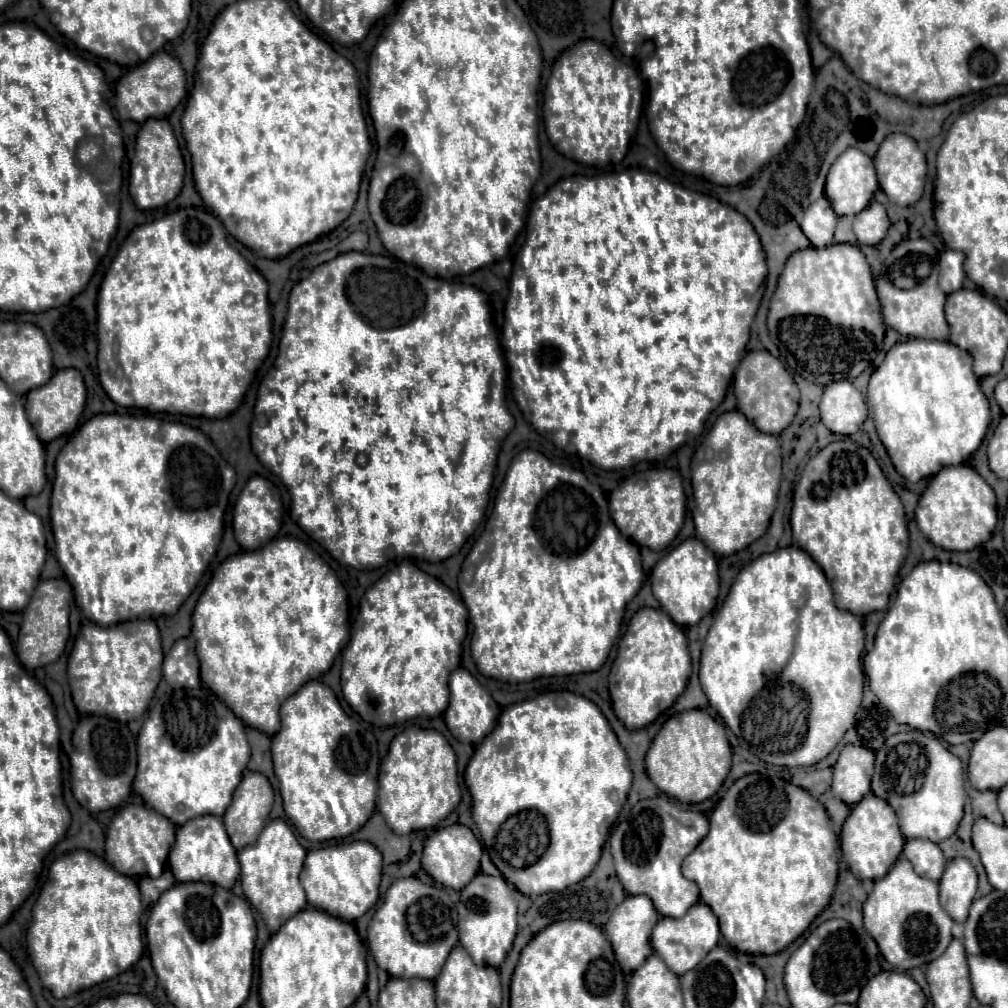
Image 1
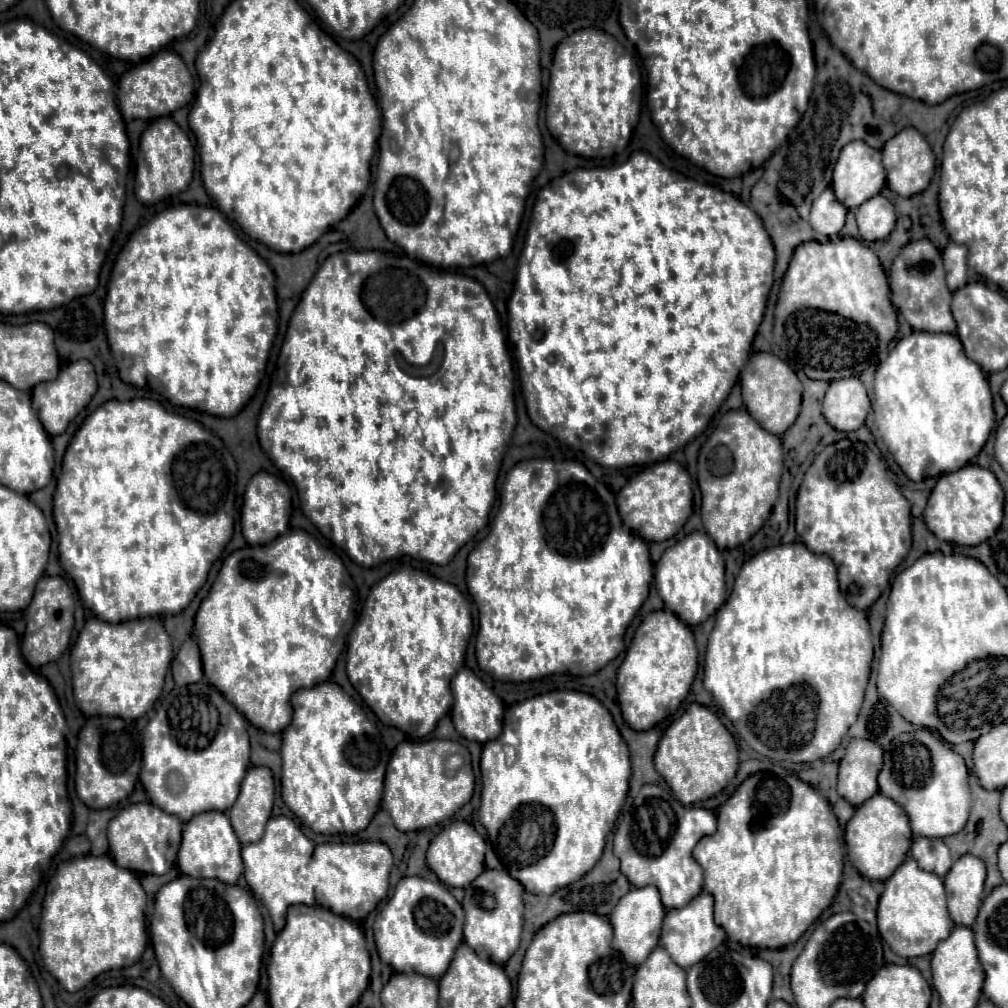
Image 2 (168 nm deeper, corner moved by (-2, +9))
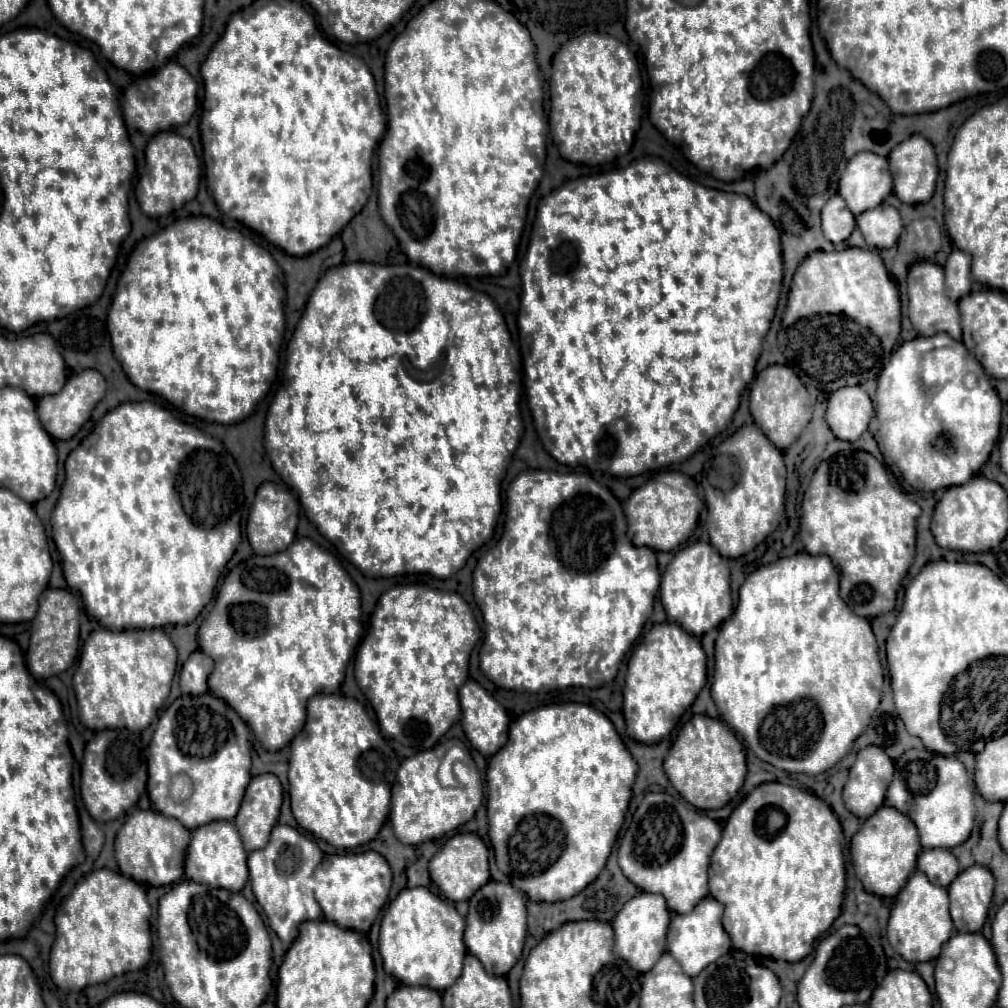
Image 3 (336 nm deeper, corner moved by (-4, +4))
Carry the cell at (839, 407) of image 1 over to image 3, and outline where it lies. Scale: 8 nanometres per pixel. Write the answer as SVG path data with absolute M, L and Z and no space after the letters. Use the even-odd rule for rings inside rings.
M846 386L830 394L826 422L836 438L856 442L868 430L872 416L870 396L860 386Z

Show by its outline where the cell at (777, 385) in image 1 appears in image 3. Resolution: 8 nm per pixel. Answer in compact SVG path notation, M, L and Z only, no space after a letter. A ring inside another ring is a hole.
M778 364L768 366L766 370L762 370L756 376L750 388L750 412L752 412L756 426L768 436L768 440L778 450L786 450L790 444L794 444L800 432L804 430L804 426L812 418L808 390L804 388L800 378L796 378L796 374L788 366L778 366Z

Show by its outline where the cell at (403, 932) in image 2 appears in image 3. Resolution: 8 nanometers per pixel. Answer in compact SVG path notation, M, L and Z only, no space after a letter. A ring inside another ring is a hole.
M404 888L384 910L380 926L380 954L384 958L384 970L392 974L406 986L426 986L444 992L460 976L462 962L466 956L466 946L462 942L464 918L458 914L452 902L446 902L428 888Z

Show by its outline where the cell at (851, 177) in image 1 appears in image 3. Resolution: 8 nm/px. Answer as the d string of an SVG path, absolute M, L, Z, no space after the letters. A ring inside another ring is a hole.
M874 152L856 154L848 162L838 186L838 194L848 202L848 208L856 216L882 204L890 192L892 176L888 160Z

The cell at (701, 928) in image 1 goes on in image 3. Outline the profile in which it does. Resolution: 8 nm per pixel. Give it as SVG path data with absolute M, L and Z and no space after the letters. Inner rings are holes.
M706 896L696 904L696 908L688 914L674 914L668 928L668 952L678 960L682 970L688 976L698 976L708 964L716 962L730 950L730 936L722 928L722 912L724 906L716 902L712 896Z

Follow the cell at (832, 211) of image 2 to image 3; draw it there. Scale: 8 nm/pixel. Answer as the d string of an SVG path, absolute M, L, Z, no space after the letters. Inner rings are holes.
M838 194L832 196L822 210L824 236L832 244L840 244L852 234L854 228L856 228L856 220L854 220L854 214L848 210L844 198L840 198Z

